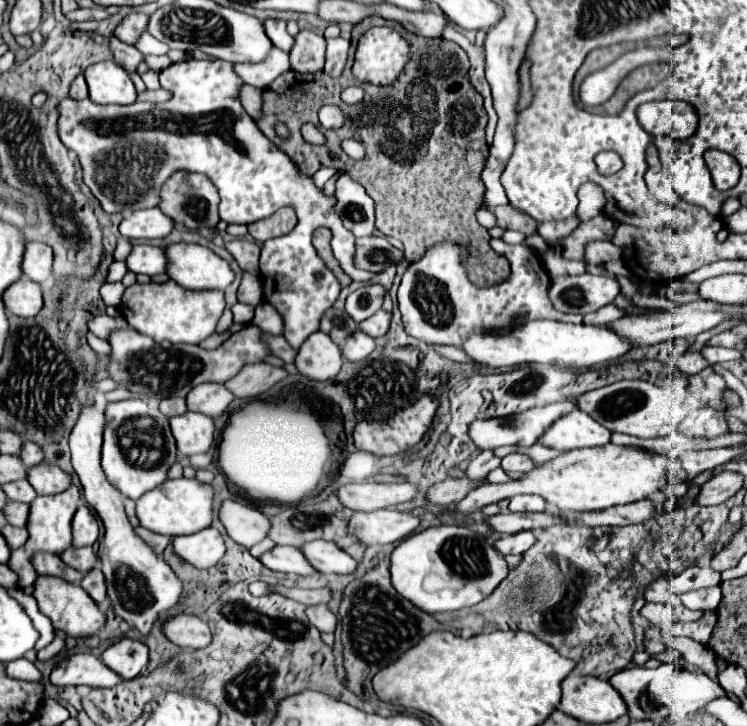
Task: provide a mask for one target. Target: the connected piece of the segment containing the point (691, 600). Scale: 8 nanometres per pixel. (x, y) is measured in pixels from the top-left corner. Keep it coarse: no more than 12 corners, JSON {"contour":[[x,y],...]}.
{"contour":[[719,587],[689,591],[681,595],[687,609],[717,609]]}

